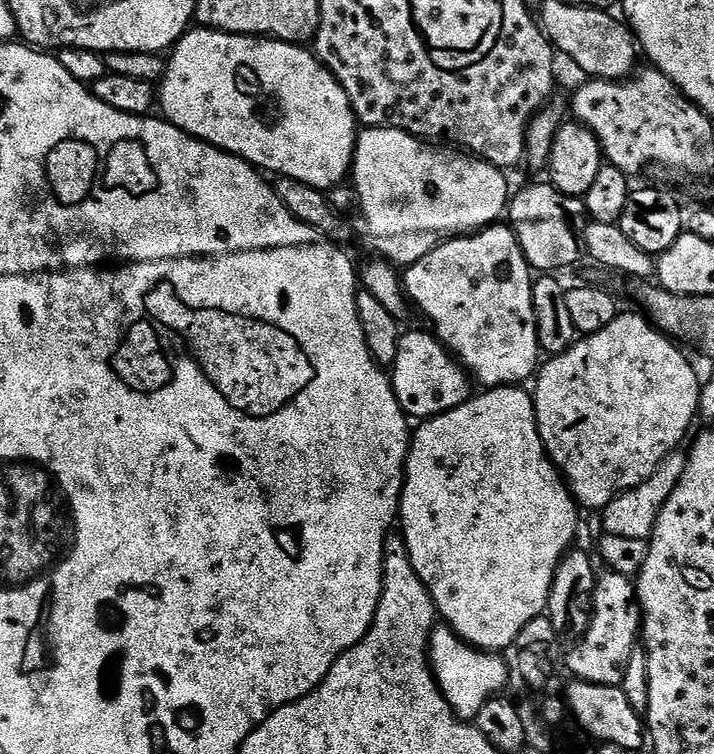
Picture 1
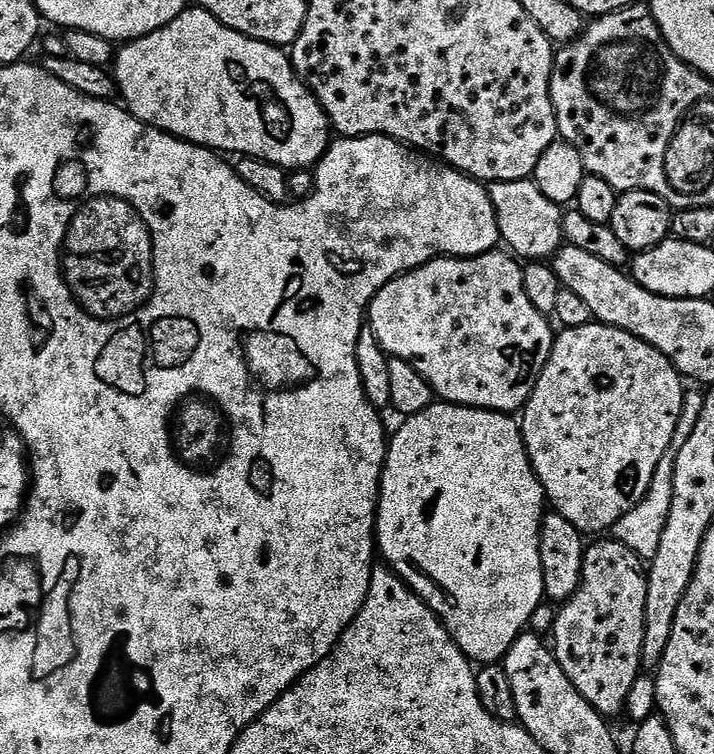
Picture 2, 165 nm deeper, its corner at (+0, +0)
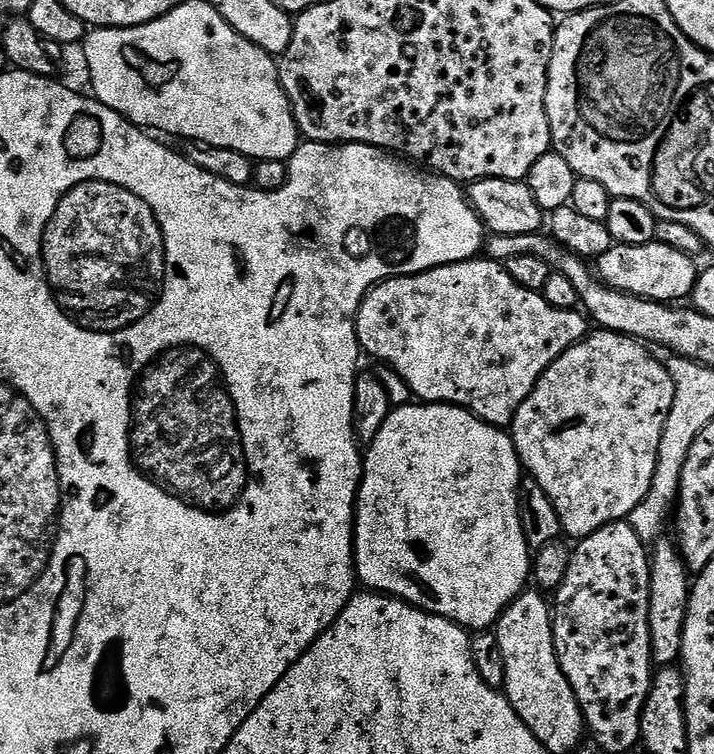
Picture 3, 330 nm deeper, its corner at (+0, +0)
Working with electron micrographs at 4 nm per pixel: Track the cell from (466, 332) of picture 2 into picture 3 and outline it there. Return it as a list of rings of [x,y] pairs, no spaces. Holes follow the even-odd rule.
[[[473,258],[457,264],[447,264],[441,268],[431,268],[429,272],[419,272],[417,276],[393,276],[387,280],[381,280],[376,287],[364,295],[364,300],[356,315],[356,336],[360,339],[361,349],[367,355],[369,352],[374,359],[380,360],[376,362],[381,365],[393,368],[408,383],[413,397],[417,401],[430,404],[456,404],[460,408],[467,408],[469,412],[473,412],[475,416],[479,416],[486,423],[497,426],[511,425],[516,412],[522,406],[522,402],[535,390],[536,384],[540,381],[540,375],[567,348],[583,340],[585,336],[589,335],[589,332],[590,320],[583,311],[562,310],[550,306],[550,302],[546,302],[546,298],[541,293],[531,292],[518,286],[518,282],[514,282],[514,278],[510,278],[508,269],[503,263],[487,258]]]

